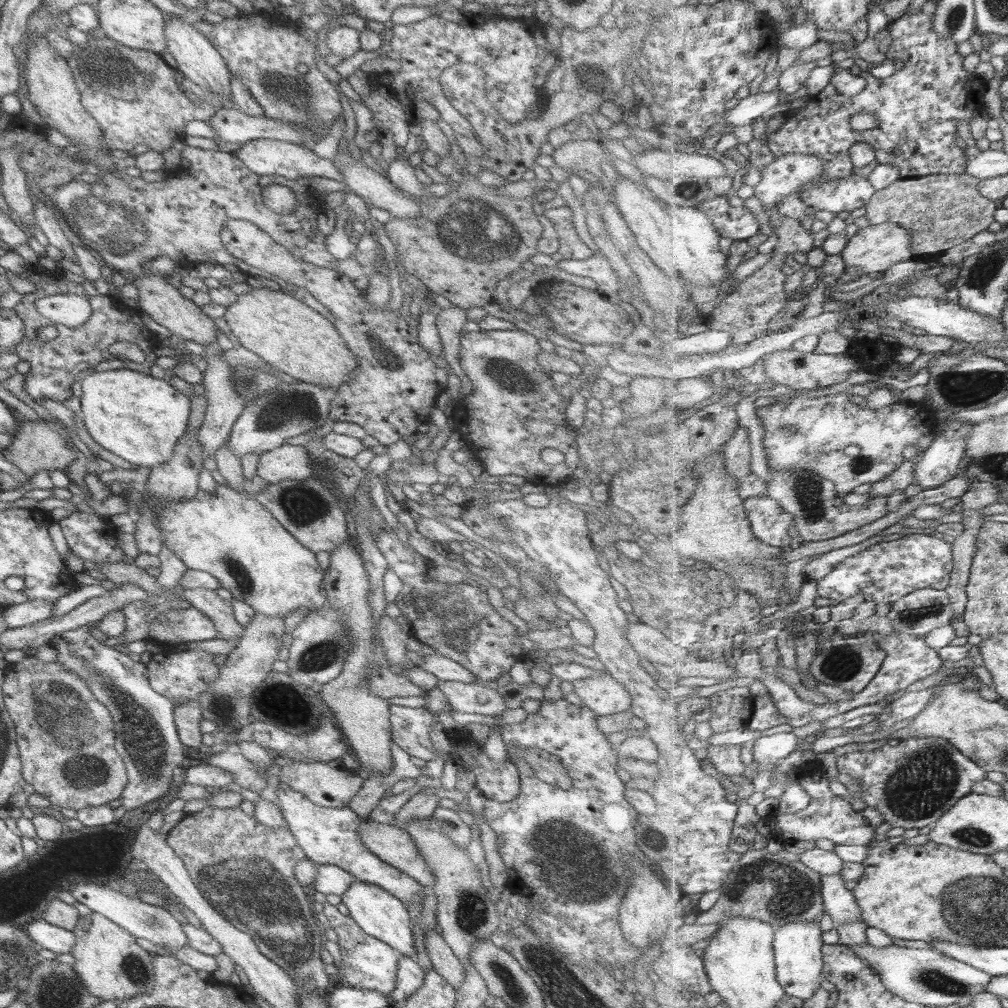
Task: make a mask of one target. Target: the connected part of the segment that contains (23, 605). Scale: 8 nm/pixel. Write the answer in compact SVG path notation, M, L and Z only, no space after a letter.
M29 600L7 607L1 615L6 626L13 630L51 617L52 607L51 603Z

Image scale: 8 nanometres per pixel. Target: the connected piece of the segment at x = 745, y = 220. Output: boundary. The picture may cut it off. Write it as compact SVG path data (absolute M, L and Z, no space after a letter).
M719 195L715 199L703 202L699 207L702 207L703 211L711 217L716 230L720 231L721 236L732 240L747 240L747 238L755 236L761 226L759 226L757 220L751 220L751 210L735 208L735 206L729 204L729 201L730 199L727 195Z

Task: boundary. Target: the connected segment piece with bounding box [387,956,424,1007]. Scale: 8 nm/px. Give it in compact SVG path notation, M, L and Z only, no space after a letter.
M397 956L394 988L389 992L391 1004L396 1007L411 996L423 982L424 972L419 964L409 956Z

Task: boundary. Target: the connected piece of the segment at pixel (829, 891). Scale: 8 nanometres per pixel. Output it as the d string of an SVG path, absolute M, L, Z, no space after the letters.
M822 875L824 908L834 921L835 928L849 922L863 922L854 891L845 886L845 881L841 875Z

